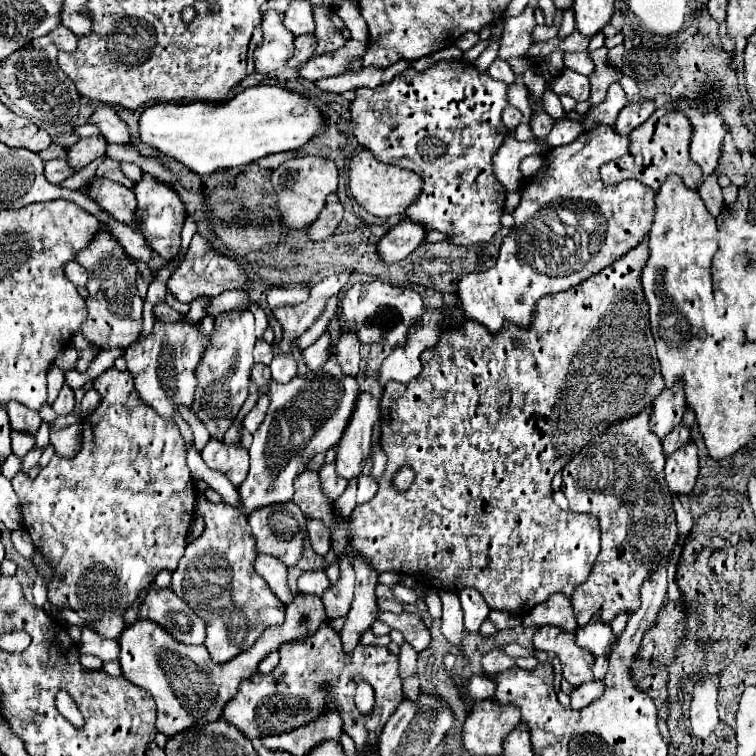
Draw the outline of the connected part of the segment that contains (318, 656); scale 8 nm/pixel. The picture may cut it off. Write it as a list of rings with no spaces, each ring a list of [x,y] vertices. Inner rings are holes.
[[[323,622],[319,630],[311,632],[311,636],[285,642],[279,648],[279,654],[281,660],[273,672],[255,672],[253,676],[243,680],[237,696],[227,704],[227,708],[223,708],[225,720],[251,740],[291,732],[295,728],[301,728],[303,724],[315,722],[317,718],[327,714],[327,700],[331,700],[343,720],[343,732],[353,738],[357,752],[361,752],[367,744],[375,744],[379,740],[383,726],[395,712],[397,704],[403,700],[397,656],[391,654],[389,648],[365,644],[359,644],[353,652],[345,652],[339,630],[331,628],[329,622]],[[359,680],[367,680],[375,690],[377,702],[373,714],[369,716],[359,714],[353,702],[355,686]]]

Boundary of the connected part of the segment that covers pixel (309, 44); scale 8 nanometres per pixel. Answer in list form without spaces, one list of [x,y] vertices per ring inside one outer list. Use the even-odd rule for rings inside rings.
[[[315,34],[297,36],[297,38],[295,38],[295,54],[293,54],[293,58],[287,62],[287,66],[289,66],[289,68],[299,68],[301,64],[305,64],[305,62],[315,54],[315,48],[317,48],[317,38],[315,38]]]

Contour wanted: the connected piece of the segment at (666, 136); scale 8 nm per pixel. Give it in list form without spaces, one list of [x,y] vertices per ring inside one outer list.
[[[667,102],[663,108],[655,110],[653,116],[647,120],[647,124],[641,124],[639,128],[635,128],[635,132],[629,134],[631,144],[629,144],[627,154],[603,164],[603,168],[601,168],[603,182],[617,184],[617,182],[635,178],[635,180],[651,186],[653,190],[657,190],[661,186],[661,182],[667,178],[667,174],[677,174],[683,178],[683,182],[689,188],[697,188],[701,184],[703,174],[699,172],[699,166],[695,162],[691,162],[691,158],[689,158],[693,126],[683,112],[669,110],[667,106],[673,106],[673,104]]]

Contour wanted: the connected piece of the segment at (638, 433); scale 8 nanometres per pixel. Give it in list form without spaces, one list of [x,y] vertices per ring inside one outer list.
[[[645,408],[639,414],[615,424],[615,432],[623,432],[623,436],[627,436],[627,440],[631,440],[631,444],[635,444],[635,448],[639,448],[643,456],[647,456],[647,464],[655,468],[655,476],[659,476],[659,480],[665,480],[665,454],[661,450],[659,436],[655,436],[655,432],[651,432],[649,428],[649,416],[651,408]]]

